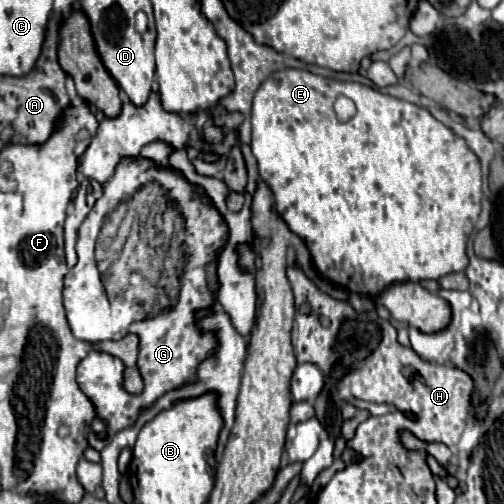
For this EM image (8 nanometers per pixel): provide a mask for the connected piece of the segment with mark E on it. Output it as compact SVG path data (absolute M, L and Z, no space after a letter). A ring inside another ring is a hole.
M285 68L279 72L273 72L255 92L251 108L252 141L251 150L257 159L258 171L261 178L269 184L269 188L275 194L275 208L287 222L287 226L303 238L307 244L311 258L321 274L325 274L331 282L347 288L349 292L363 294L367 298L375 298L385 286L393 282L403 280L437 280L451 272L461 272L467 268L467 240L469 234L479 218L481 212L481 164L475 156L475 152L465 144L463 138L453 134L447 126L443 126L439 120L435 120L425 108L415 106L411 102L381 94L369 86L357 84L357 82L337 82L329 80L317 74L311 74L307 70L295 70ZM339 96L347 96L355 102L357 112L347 122L339 122L335 114L335 100Z

